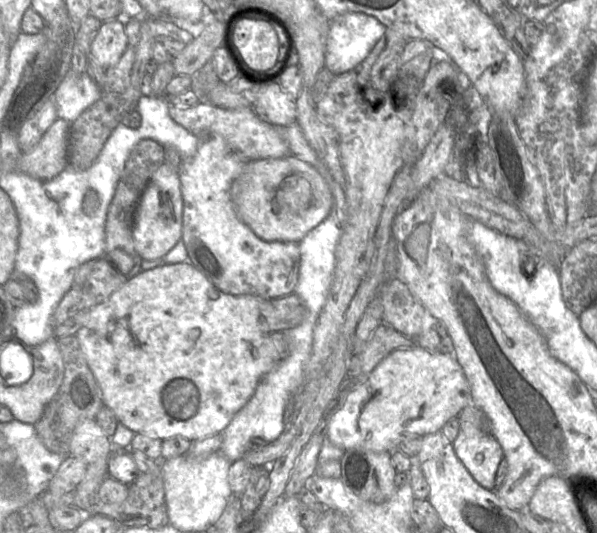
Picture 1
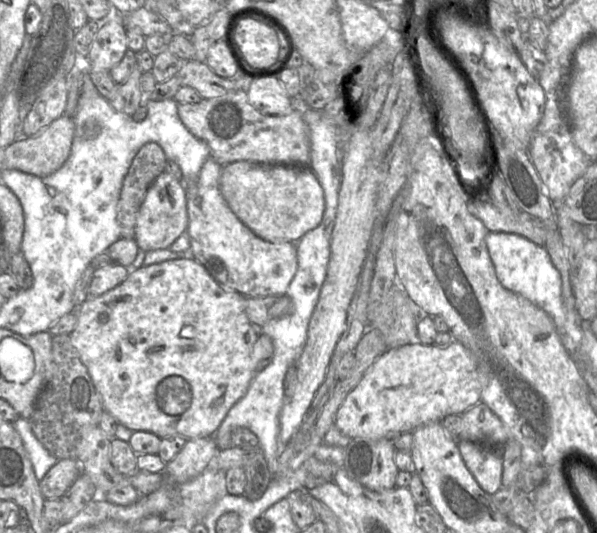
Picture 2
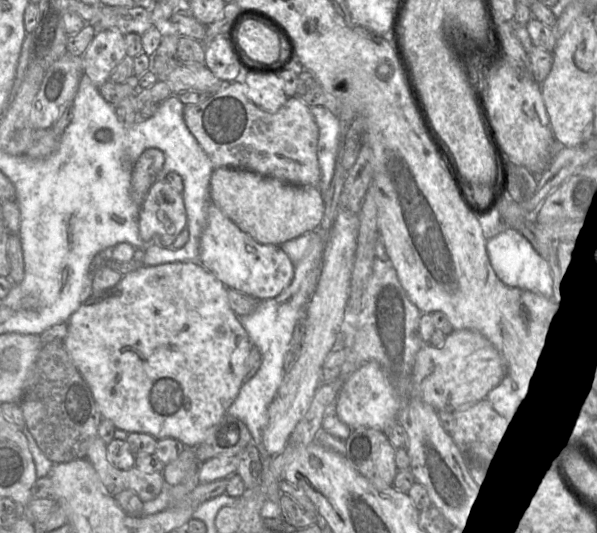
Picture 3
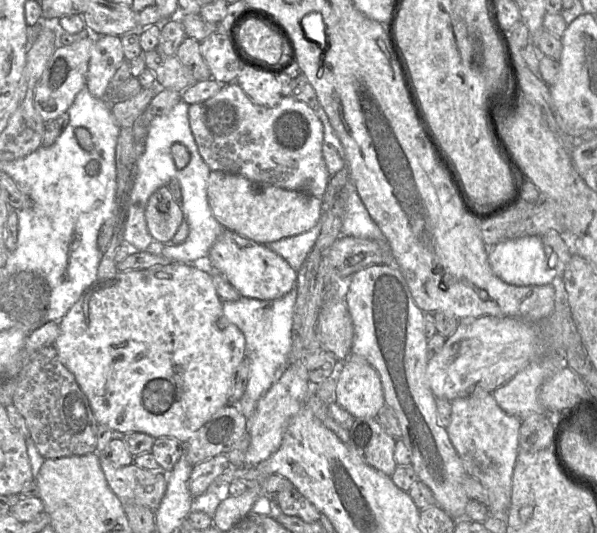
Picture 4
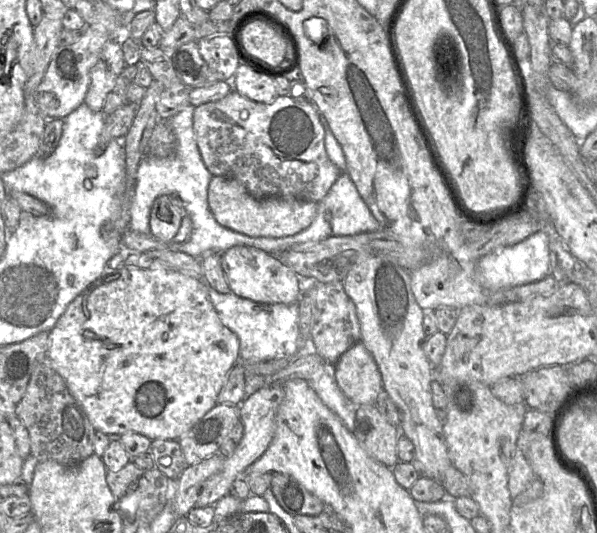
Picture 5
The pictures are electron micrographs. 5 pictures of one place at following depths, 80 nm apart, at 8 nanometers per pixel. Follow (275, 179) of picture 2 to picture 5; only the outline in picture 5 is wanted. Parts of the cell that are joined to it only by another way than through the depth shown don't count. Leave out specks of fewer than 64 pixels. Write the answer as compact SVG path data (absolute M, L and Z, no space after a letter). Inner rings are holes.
M212 176L208 186L208 206L223 227L250 237L282 238L295 235L311 225L318 203L291 197L256 199L236 179Z

